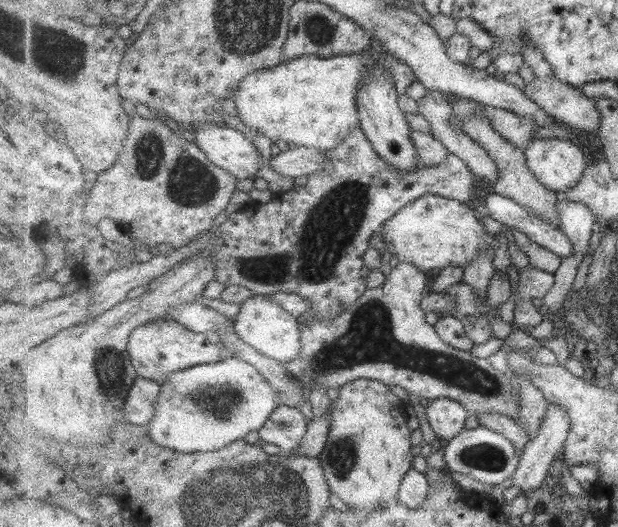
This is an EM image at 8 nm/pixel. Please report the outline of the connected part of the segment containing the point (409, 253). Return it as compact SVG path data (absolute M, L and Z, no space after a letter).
M426 194L424 197L409 203L399 210L398 215L389 219L382 230L382 240L386 243L386 250L392 254L393 263L407 261L415 265L421 272L433 269L445 270L447 267L465 268L482 252L491 249L493 252L499 245L497 234L491 235L485 225L479 220L477 210L455 199L439 195Z

